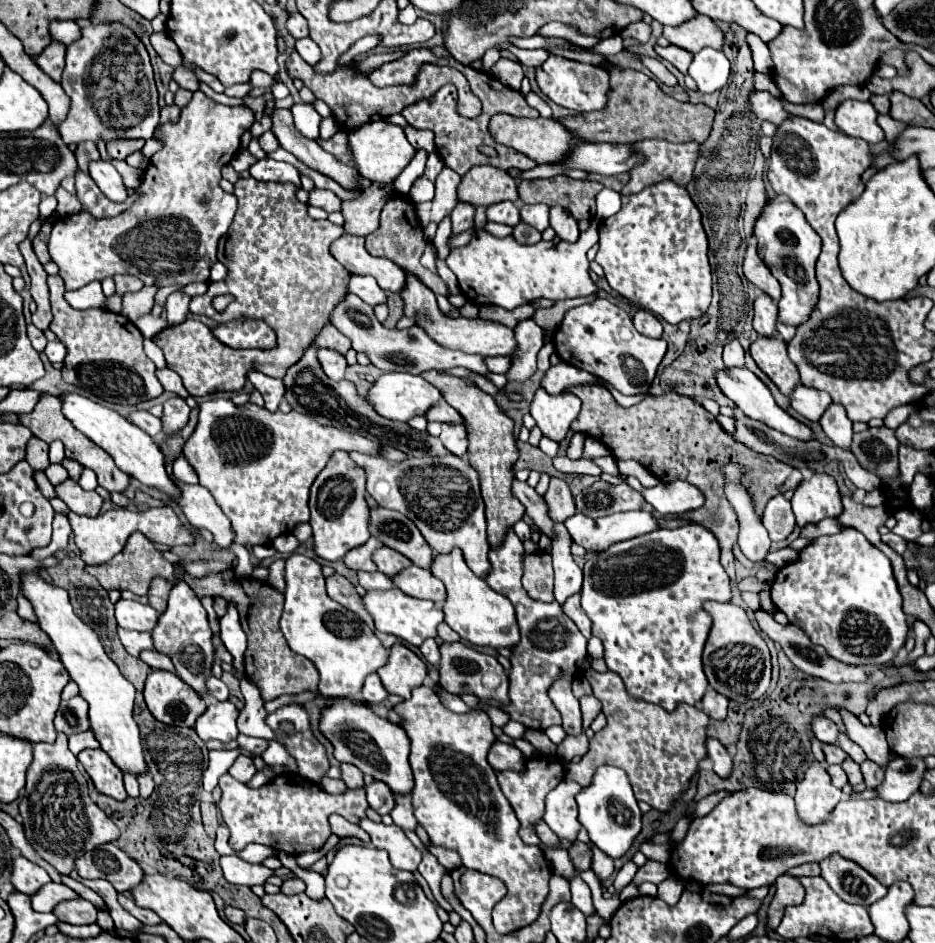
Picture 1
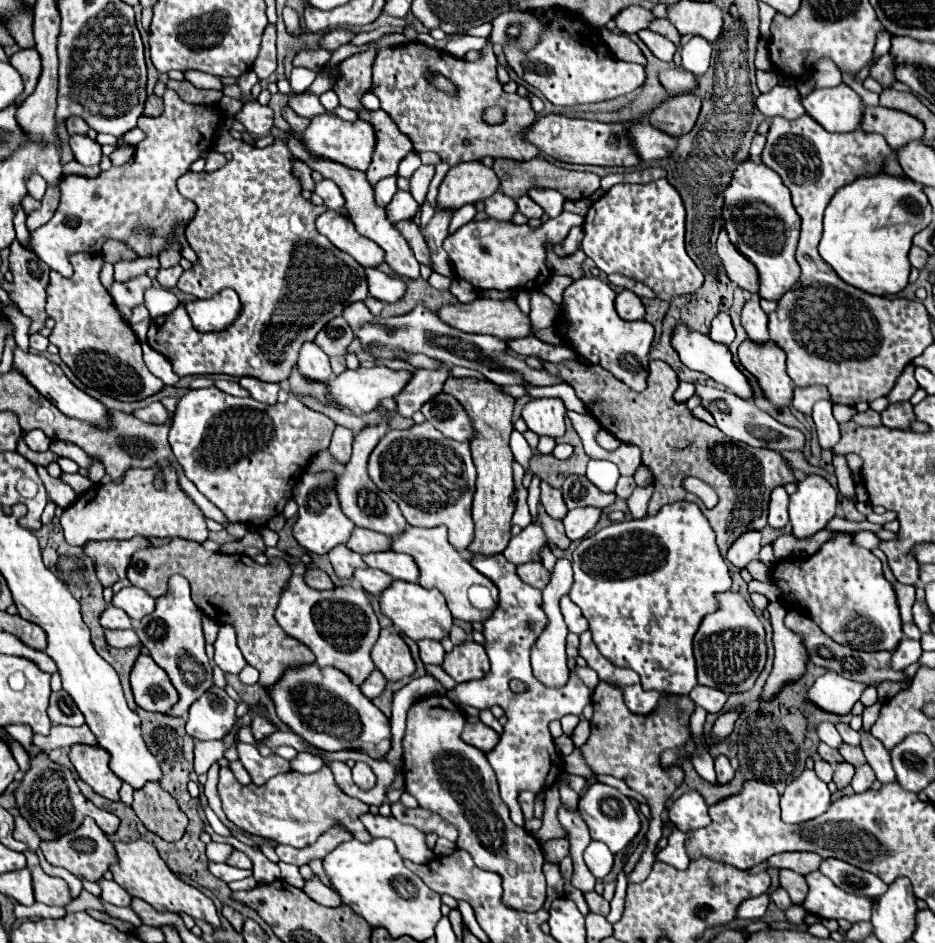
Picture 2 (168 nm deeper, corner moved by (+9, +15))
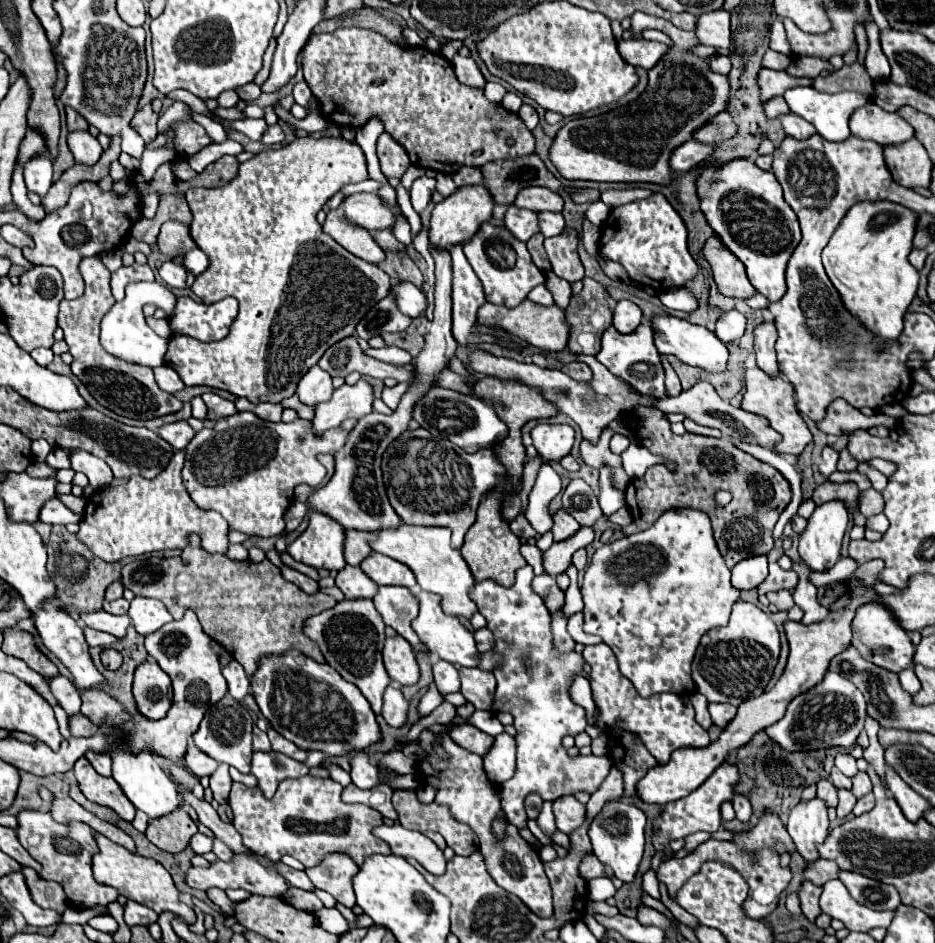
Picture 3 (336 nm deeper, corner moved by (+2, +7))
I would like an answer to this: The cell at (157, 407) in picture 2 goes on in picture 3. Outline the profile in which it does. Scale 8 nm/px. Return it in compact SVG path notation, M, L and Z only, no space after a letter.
M174 422L174 424L166 424L158 430L160 438L164 438L166 442L172 444L172 448L182 450L188 446L188 442L194 438L194 430L190 428L188 422Z

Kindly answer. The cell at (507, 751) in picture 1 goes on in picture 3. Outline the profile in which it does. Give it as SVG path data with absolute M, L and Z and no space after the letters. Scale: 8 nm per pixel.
M458 724L458 726L454 726L448 734L450 734L450 738L452 738L458 746L462 746L464 750L470 750L470 752L474 752L474 754L478 754L478 756L488 754L488 750L490 750L492 744L494 744L494 738L492 738L492 736L484 734L482 730L478 730L478 728L472 726L472 724Z

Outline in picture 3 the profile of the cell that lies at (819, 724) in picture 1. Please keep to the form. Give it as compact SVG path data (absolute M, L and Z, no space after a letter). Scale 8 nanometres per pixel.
M840 752L840 754L836 756L836 768L838 768L844 776L848 776L848 778L854 778L856 772L858 772L856 760L854 760L850 754L846 754L846 752Z

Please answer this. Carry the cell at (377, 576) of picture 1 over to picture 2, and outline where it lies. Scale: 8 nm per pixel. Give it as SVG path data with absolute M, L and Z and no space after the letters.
M359 568L359 570L355 570L353 576L355 576L355 580L357 580L367 592L371 592L373 596L379 596L379 592L381 592L387 584L393 582L391 576L387 576L387 574L381 572L381 570L375 570L375 568Z

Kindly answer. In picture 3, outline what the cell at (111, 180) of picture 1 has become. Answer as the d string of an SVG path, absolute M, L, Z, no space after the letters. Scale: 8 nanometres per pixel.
M76 130L76 132L68 132L68 146L76 158L76 162L80 164L96 164L100 154L102 154L102 146L100 142L88 132L88 130Z

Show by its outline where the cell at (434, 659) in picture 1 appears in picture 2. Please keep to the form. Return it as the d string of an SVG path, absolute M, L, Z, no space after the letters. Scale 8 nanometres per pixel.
M423 638L423 640L417 642L417 646L419 646L419 652L421 652L421 660L423 660L425 664L441 664L441 662L443 662L445 650L443 650L441 642Z

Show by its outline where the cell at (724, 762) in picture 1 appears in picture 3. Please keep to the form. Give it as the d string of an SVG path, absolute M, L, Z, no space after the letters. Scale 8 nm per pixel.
M736 794L734 796L734 810L736 810L736 818L740 822L748 822L752 818L752 806L750 806L750 800L744 798L742 794Z

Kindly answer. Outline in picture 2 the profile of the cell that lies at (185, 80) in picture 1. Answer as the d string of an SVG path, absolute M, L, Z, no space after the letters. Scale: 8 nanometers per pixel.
M185 70L185 80L189 80L197 88L213 88L213 90L223 90L223 84L219 82L217 76L199 72L199 70Z

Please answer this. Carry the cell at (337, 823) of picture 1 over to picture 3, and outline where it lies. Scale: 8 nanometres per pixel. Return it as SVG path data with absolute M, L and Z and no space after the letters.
M326 856L320 866L308 868L306 874L318 890L332 894L346 908L352 908L356 904L352 878L358 874L358 866L348 856Z

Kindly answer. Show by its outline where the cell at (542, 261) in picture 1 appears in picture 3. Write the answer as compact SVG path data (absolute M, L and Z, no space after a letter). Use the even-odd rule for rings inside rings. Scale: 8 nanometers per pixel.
M490 222L482 224L478 230L478 236L470 240L470 244L464 246L464 254L474 268L476 276L484 284L484 296L488 302L504 304L508 308L518 306L522 300L526 300L528 292L544 282L544 274L534 266L526 244L520 242L508 228L504 226L492 226ZM512 256L512 258L508 258Z

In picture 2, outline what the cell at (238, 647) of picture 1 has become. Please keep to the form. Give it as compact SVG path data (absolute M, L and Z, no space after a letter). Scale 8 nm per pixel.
M227 622L219 624L219 634L217 634L217 640L215 640L215 658L213 660L223 672L231 672L231 674L239 674L243 670L243 666L247 664L239 646L237 646L235 628Z

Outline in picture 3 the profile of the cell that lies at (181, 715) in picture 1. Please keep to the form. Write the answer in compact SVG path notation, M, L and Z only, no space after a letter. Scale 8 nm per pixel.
M146 660L134 672L134 700L138 712L150 720L166 716L172 704L172 684L166 672L154 662Z

